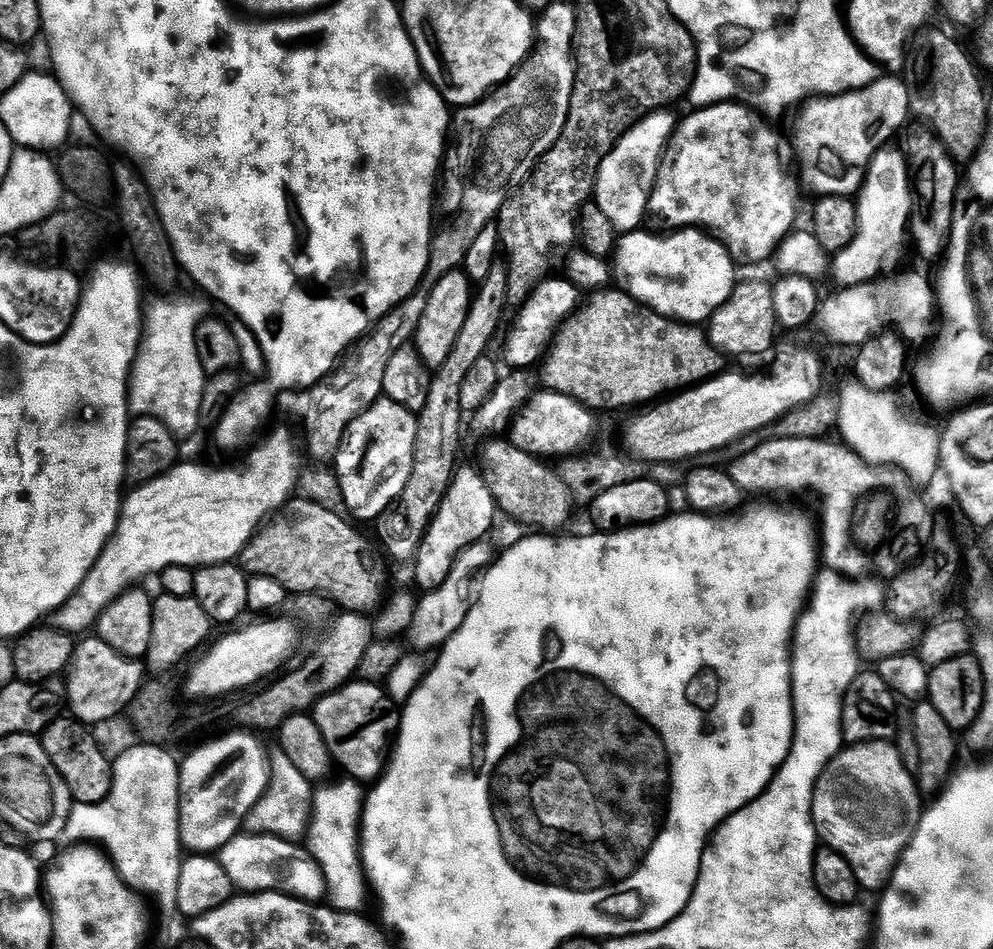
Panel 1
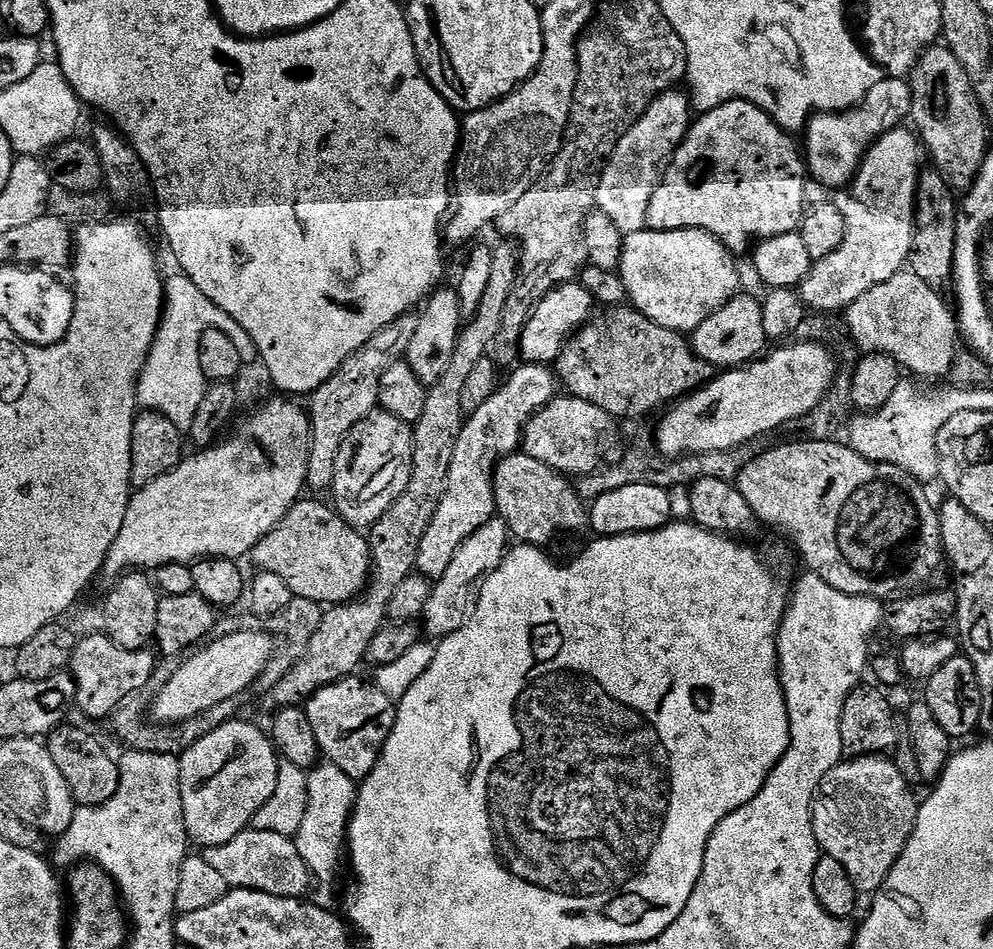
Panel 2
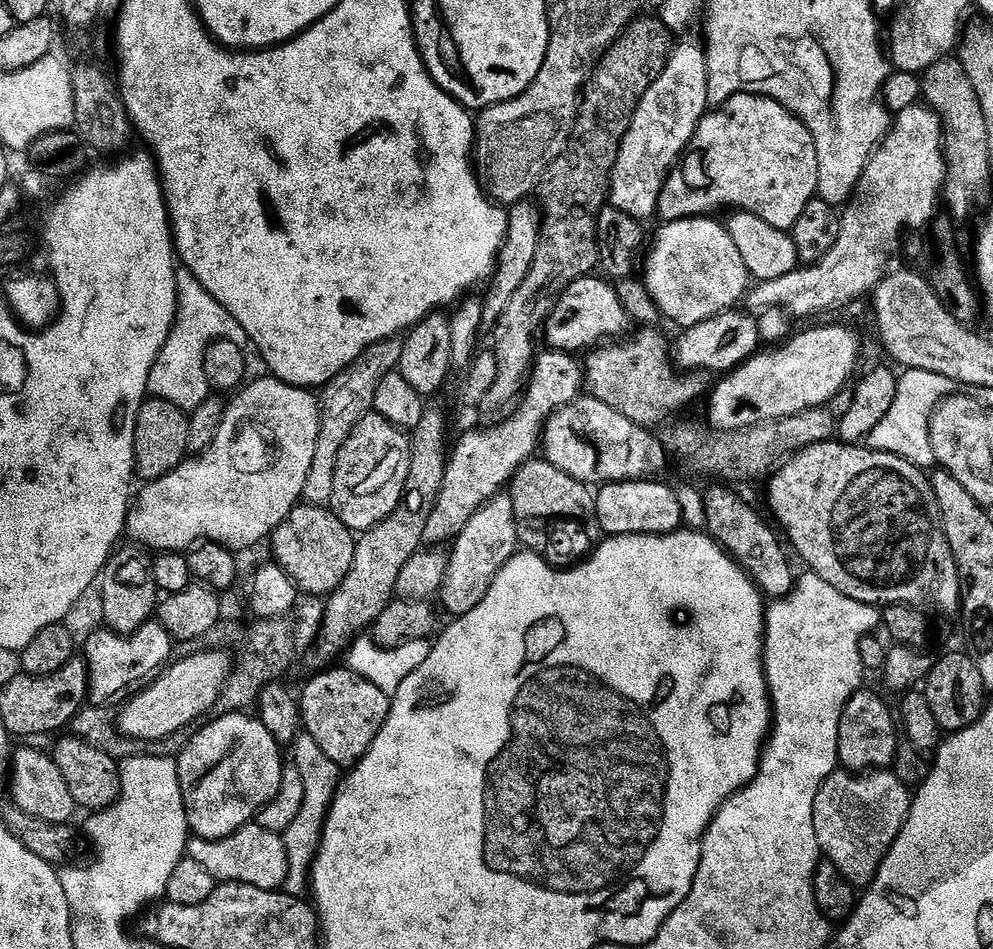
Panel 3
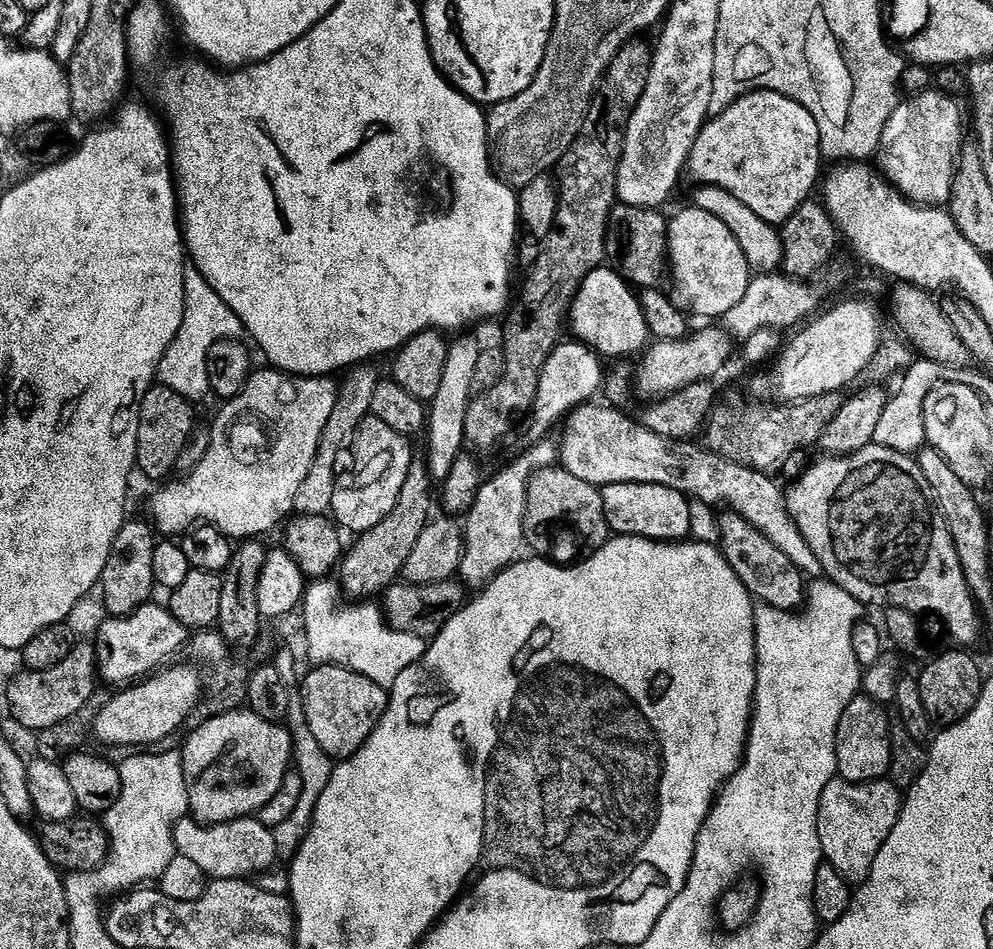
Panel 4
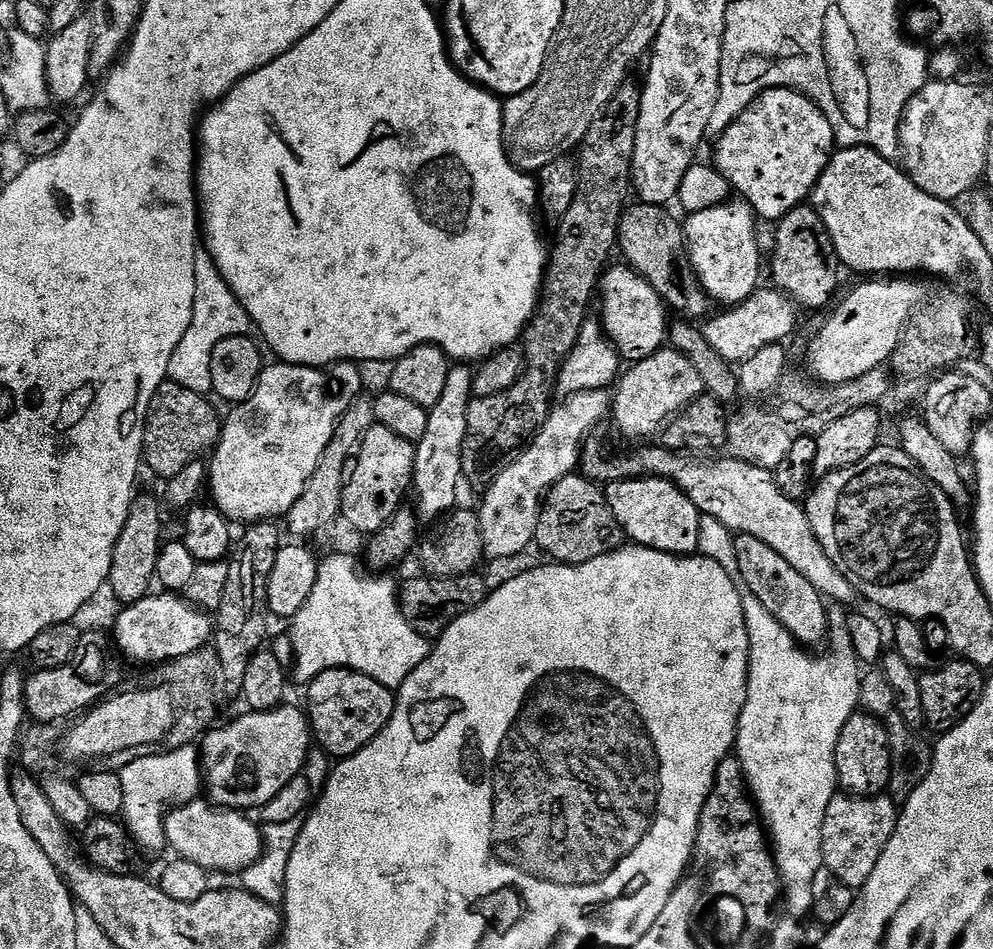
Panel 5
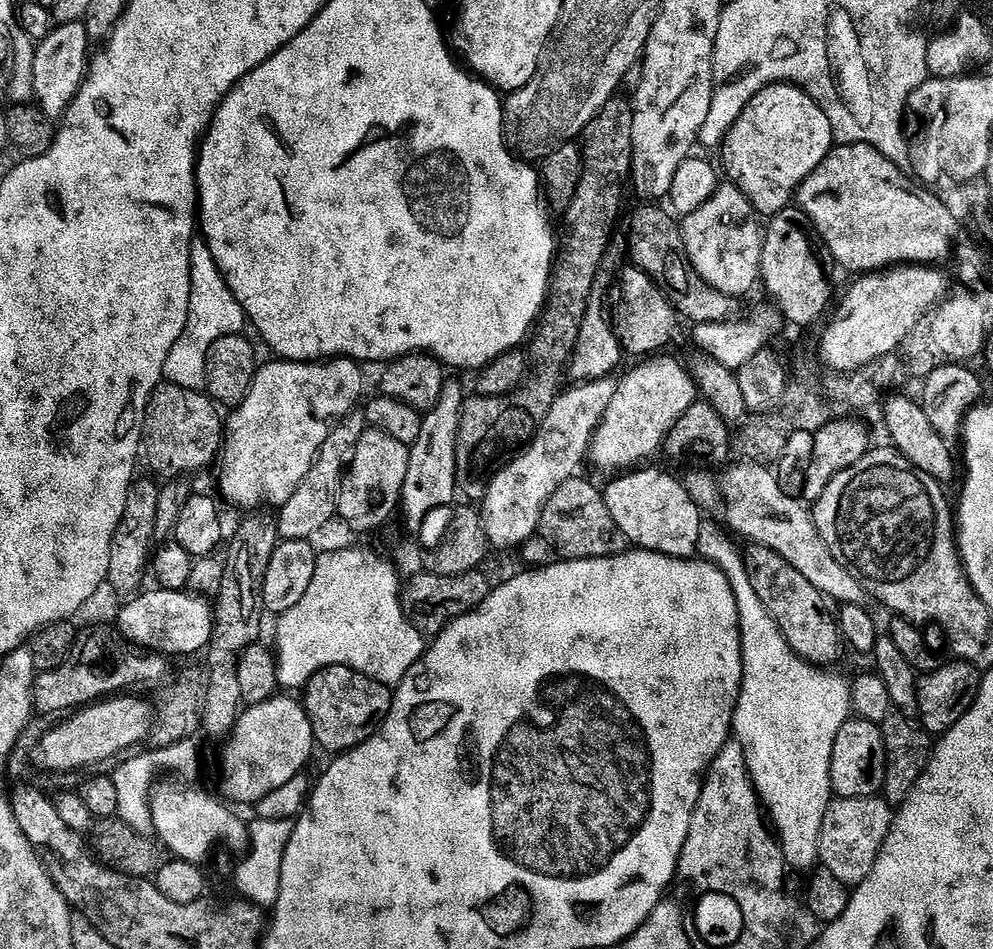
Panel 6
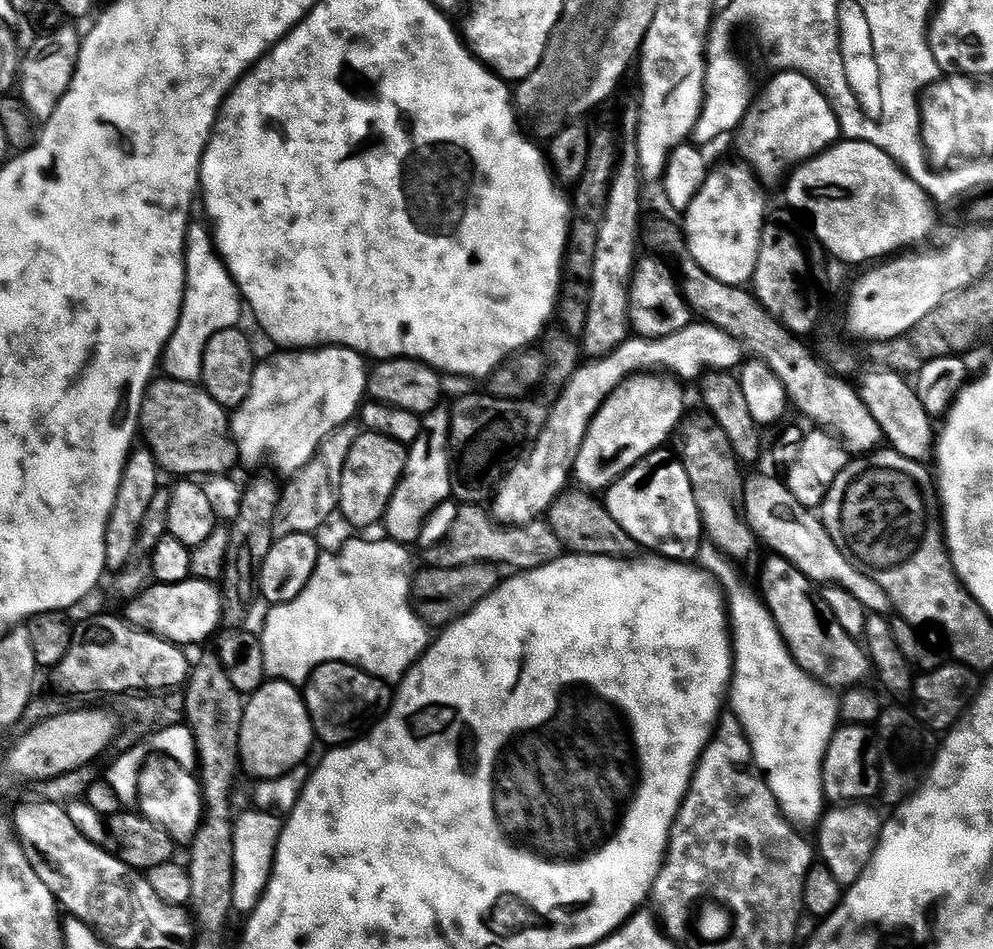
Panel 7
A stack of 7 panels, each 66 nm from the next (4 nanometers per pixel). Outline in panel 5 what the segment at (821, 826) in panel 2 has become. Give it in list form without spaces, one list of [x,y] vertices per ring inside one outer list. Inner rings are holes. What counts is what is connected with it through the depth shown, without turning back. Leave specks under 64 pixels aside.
[[[838,794],[826,810],[826,822],[822,822],[822,854],[824,867],[829,868],[834,878],[842,878],[846,886],[859,890],[874,874],[882,850],[896,829],[898,804],[891,795],[854,796]]]

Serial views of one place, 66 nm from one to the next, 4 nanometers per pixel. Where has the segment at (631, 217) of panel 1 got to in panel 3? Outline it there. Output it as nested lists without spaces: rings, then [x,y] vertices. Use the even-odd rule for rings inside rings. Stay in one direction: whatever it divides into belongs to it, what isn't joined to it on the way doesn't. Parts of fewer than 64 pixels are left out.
[[[690,40],[682,44],[677,43],[673,47],[662,74],[651,84],[650,90],[646,92],[642,102],[639,103],[631,126],[619,148],[618,162],[615,163],[615,168],[612,171],[612,182],[609,188],[609,199],[613,207],[624,213],[630,213],[632,217],[639,220],[647,220],[646,218],[653,217],[657,213],[659,196],[661,196],[664,183],[688,149],[701,118],[707,115],[709,106],[708,58],[705,47],[701,43],[699,45]]]

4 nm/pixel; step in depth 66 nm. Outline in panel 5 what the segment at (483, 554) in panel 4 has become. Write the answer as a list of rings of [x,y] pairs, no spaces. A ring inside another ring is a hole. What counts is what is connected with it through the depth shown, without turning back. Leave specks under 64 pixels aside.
[[[603,388],[593,392],[576,392],[561,399],[527,447],[508,467],[496,473],[495,482],[488,485],[483,493],[484,501],[478,507],[487,559],[508,560],[533,547],[542,501],[548,495],[549,488],[577,471],[582,460],[582,449],[590,436],[588,431],[609,412],[610,396]]]

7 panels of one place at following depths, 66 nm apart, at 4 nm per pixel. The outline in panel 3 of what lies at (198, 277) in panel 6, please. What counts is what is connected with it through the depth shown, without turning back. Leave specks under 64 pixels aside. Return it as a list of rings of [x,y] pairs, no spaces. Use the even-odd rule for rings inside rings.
[[[180,266],[176,270],[176,283],[180,289],[178,302],[176,303],[176,325],[170,330],[166,338],[166,346],[162,346],[162,354],[154,362],[154,370],[150,370],[150,382],[148,391],[155,399],[174,402],[174,406],[181,408],[183,412],[192,413],[195,408],[202,406],[206,398],[210,395],[206,370],[204,369],[204,355],[206,350],[212,345],[212,341],[219,340],[225,334],[236,334],[241,331],[240,323],[222,307],[216,299],[194,278],[190,269]]]

